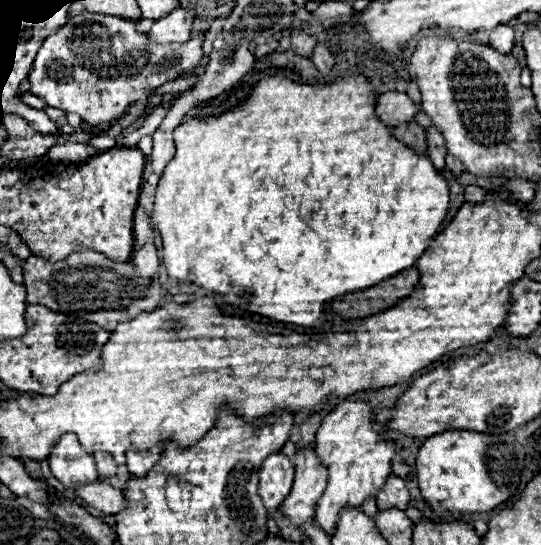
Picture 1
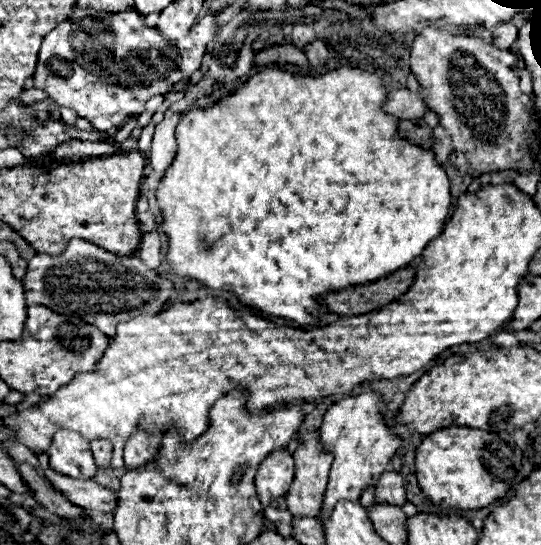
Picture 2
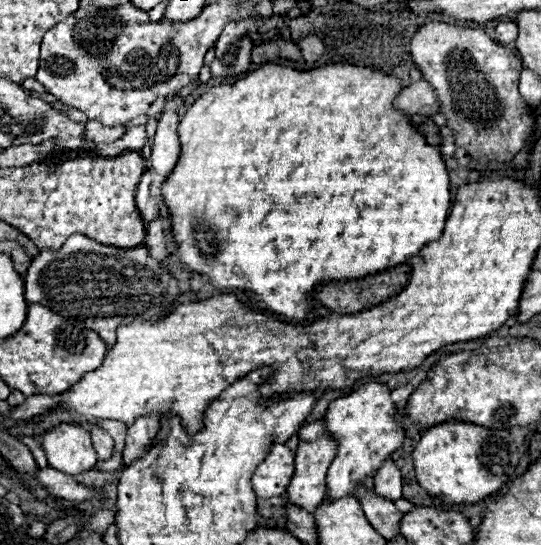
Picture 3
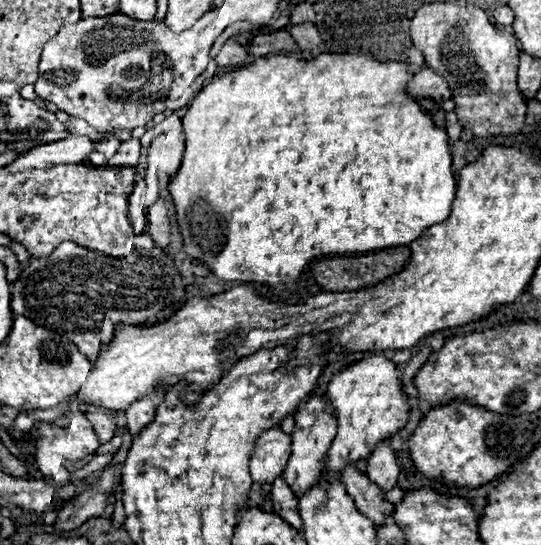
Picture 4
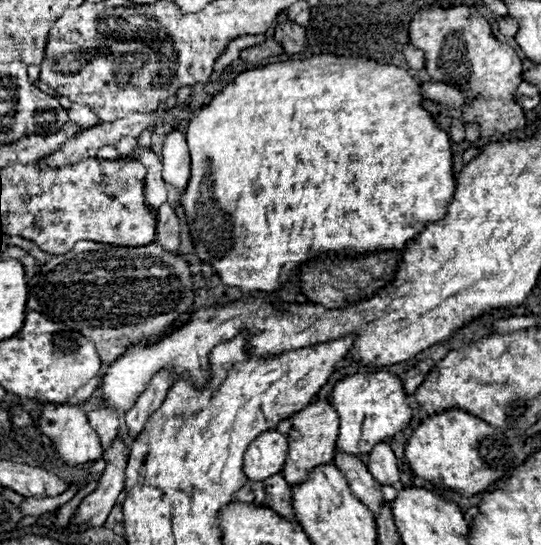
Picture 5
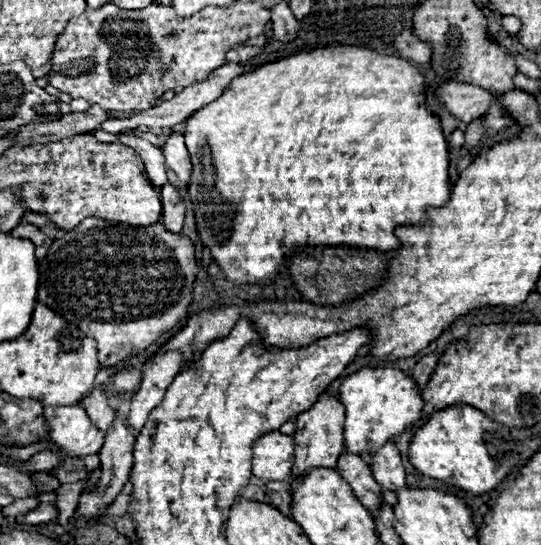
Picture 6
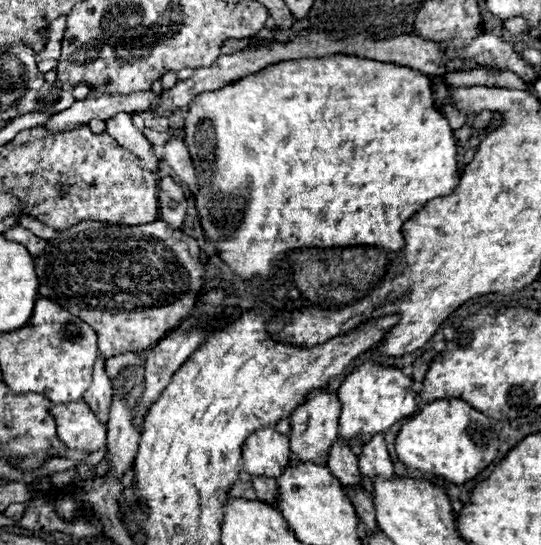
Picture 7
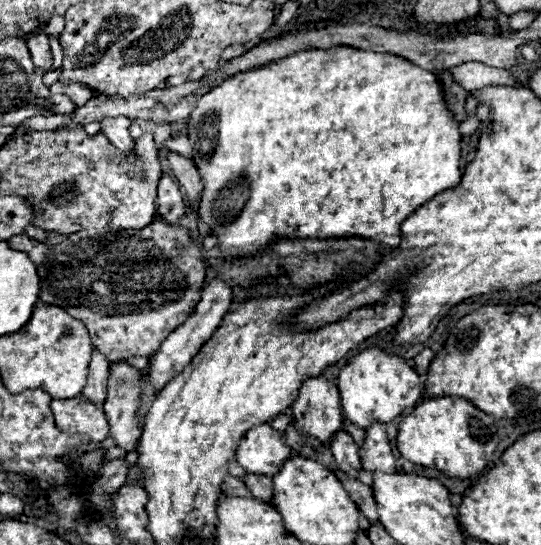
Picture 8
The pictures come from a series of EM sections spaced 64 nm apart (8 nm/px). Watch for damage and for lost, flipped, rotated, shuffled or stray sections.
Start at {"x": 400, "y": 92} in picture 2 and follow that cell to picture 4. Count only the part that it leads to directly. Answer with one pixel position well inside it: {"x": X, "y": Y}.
{"x": 426, "y": 85}

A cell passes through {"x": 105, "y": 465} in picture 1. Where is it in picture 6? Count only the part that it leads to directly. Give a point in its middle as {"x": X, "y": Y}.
{"x": 103, "y": 416}

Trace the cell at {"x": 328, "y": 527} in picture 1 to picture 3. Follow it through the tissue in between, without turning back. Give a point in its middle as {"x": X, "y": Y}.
{"x": 368, "y": 432}

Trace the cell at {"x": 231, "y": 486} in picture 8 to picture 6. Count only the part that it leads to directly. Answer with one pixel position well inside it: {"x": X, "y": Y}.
{"x": 254, "y": 493}

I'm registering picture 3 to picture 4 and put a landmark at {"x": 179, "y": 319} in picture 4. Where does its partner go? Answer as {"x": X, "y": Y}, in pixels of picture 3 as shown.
{"x": 179, "y": 324}

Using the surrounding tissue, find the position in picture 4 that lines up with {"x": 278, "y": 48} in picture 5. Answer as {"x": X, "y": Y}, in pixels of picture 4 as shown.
{"x": 283, "y": 39}

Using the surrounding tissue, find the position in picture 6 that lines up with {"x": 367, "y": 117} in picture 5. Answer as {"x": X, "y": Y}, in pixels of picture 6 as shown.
{"x": 365, "y": 117}

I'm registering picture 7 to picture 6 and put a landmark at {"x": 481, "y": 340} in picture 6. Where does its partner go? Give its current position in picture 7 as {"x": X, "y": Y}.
{"x": 476, "y": 336}

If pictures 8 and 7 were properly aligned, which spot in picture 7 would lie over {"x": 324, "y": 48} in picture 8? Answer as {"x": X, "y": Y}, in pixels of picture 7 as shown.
{"x": 321, "y": 56}

